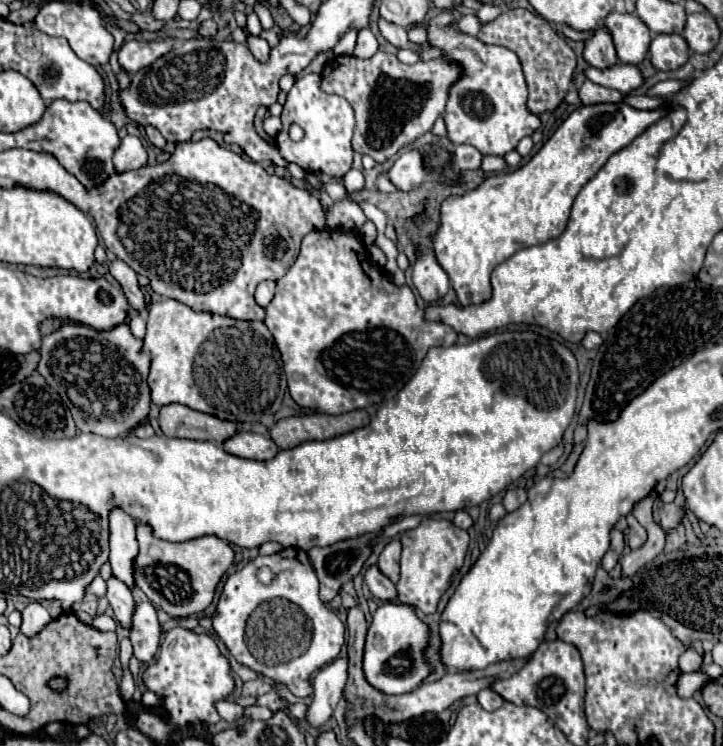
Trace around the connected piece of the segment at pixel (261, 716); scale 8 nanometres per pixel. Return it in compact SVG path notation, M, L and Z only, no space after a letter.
M253 705L244 710L244 715L252 720L268 720L273 712L266 707Z

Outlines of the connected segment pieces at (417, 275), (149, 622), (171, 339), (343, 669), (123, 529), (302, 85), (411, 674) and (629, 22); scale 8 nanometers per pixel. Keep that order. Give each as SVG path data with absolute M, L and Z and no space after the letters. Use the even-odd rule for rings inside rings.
M419 252L417 262L413 264L413 284L423 298L423 302L433 304L443 300L449 290L449 276L437 264L433 254Z
M149 602L137 604L135 624L129 634L129 640L133 644L133 656L143 664L153 660L159 648L159 638L161 638L161 630L159 630L159 620L157 620L157 612L153 604Z
M161 300L149 306L147 334L143 338L143 350L151 356L147 384L151 390L151 402L155 406L167 406L179 402L191 410L217 416L221 420L251 426L263 418L273 416L283 402L287 382L283 376L281 354L275 348L273 336L263 322L243 322L209 312L193 312L177 300Z
M335 660L315 674L311 704L305 714L309 726L321 728L331 718L337 702L343 696L345 682L347 682L347 660Z
M111 508L109 516L109 528L111 528L111 568L113 574L127 584L127 588L135 588L135 578L133 578L133 562L137 558L137 534L135 534L135 522L131 516L127 516L121 508Z
M305 74L295 80L293 88L287 92L287 102L283 104L283 112L281 112L283 128L275 140L281 156L287 162L295 162L305 172L343 176L349 172L353 164L353 148L351 148L351 136L355 128L353 108L343 96L323 92L319 88L319 80L321 80L319 74ZM293 122L305 130L305 138L301 142L293 142L287 134Z
M393 602L381 604L373 614L365 640L363 672L367 682L387 696L407 694L417 688L431 670L423 658L423 648L427 646L427 640L427 626L415 616L415 610L411 606Z
M611 12L603 24L611 28L617 48L617 58L621 62L639 64L645 60L651 44L651 30L639 16Z

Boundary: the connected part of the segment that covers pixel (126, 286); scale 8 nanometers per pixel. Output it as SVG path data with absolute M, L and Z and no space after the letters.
M113 260L113 262L109 262L109 272L111 272L111 276L121 284L121 288L123 288L129 304L131 304L135 310L143 312L143 310L145 310L145 298L143 298L143 292L139 292L141 288L139 288L139 284L137 284L137 274L135 274L135 270L131 270L131 268L129 268L125 262L121 262L121 260Z

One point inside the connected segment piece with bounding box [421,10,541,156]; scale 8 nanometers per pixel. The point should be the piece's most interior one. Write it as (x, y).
(487, 108)

